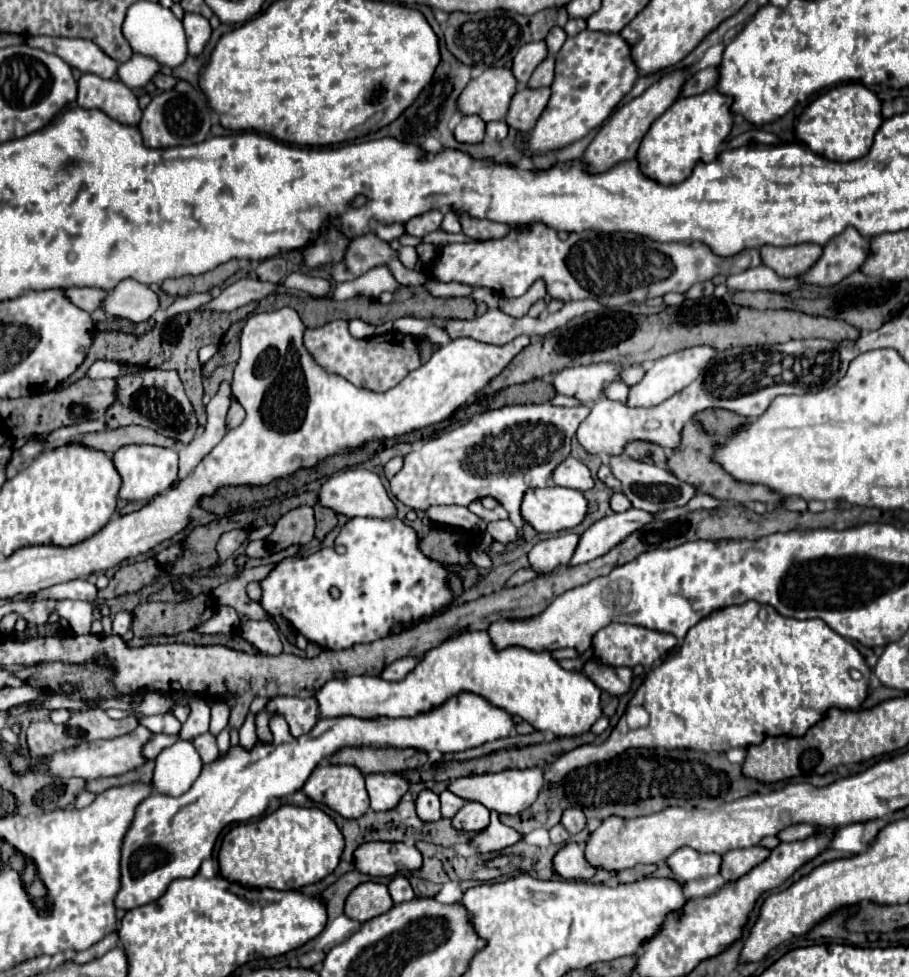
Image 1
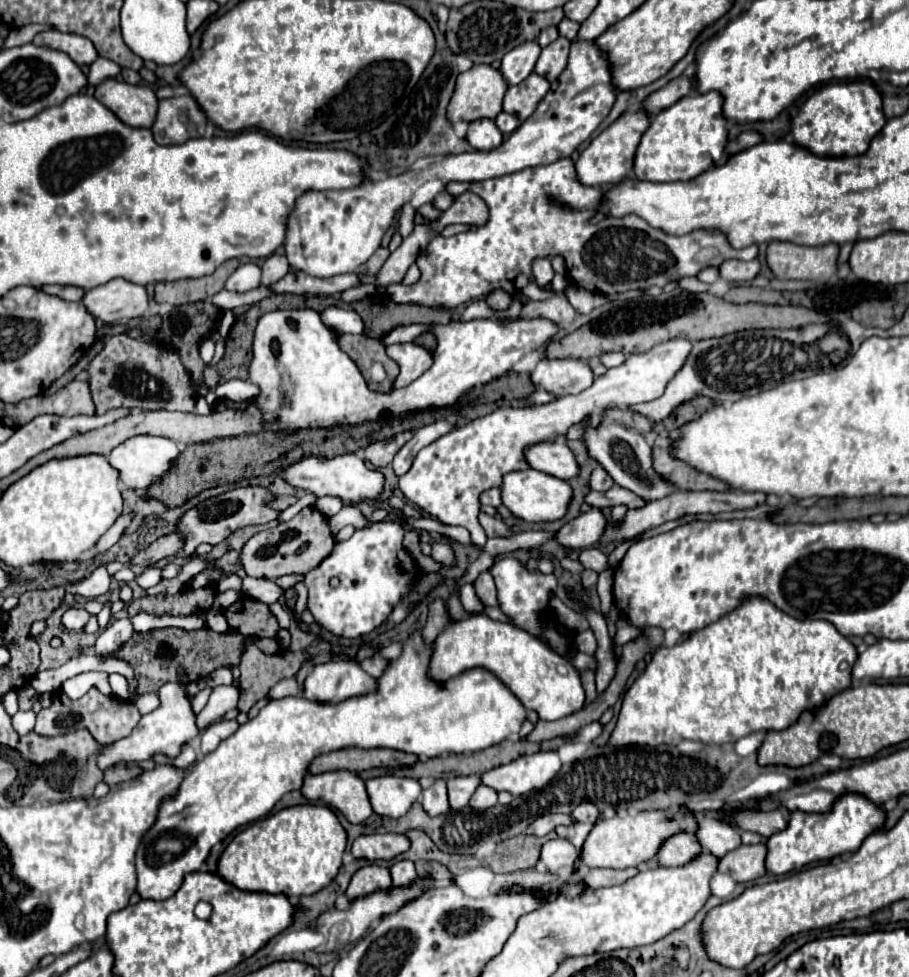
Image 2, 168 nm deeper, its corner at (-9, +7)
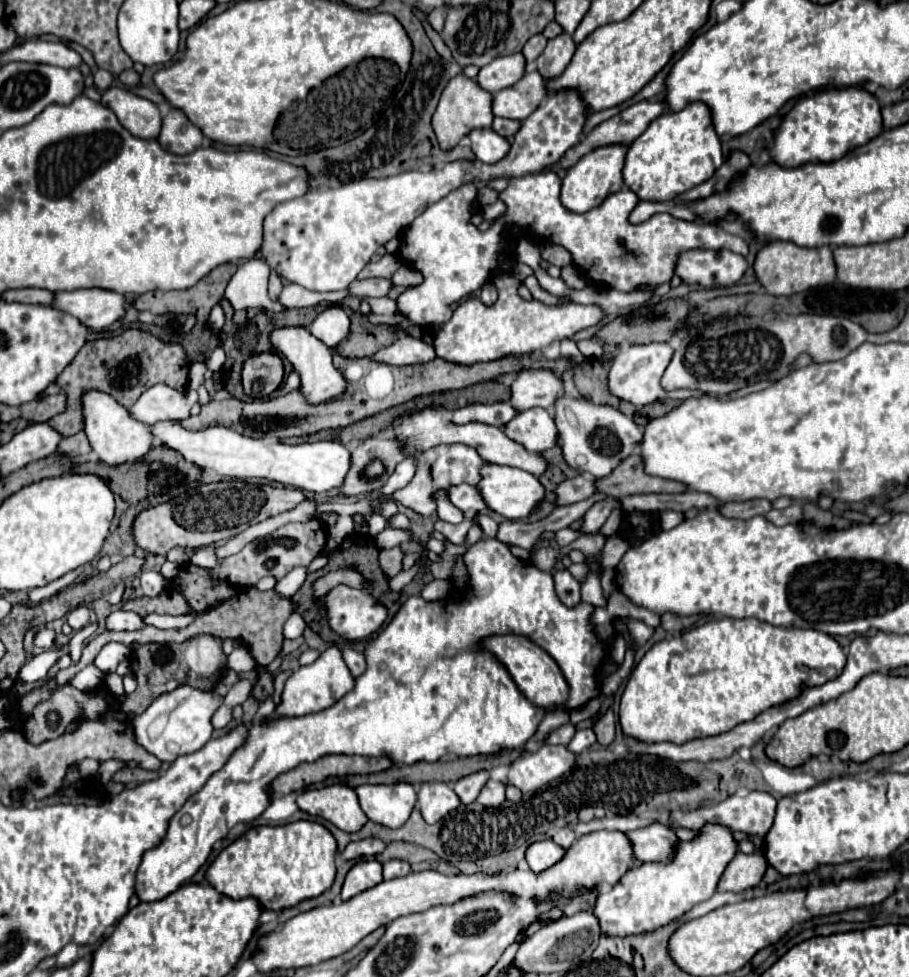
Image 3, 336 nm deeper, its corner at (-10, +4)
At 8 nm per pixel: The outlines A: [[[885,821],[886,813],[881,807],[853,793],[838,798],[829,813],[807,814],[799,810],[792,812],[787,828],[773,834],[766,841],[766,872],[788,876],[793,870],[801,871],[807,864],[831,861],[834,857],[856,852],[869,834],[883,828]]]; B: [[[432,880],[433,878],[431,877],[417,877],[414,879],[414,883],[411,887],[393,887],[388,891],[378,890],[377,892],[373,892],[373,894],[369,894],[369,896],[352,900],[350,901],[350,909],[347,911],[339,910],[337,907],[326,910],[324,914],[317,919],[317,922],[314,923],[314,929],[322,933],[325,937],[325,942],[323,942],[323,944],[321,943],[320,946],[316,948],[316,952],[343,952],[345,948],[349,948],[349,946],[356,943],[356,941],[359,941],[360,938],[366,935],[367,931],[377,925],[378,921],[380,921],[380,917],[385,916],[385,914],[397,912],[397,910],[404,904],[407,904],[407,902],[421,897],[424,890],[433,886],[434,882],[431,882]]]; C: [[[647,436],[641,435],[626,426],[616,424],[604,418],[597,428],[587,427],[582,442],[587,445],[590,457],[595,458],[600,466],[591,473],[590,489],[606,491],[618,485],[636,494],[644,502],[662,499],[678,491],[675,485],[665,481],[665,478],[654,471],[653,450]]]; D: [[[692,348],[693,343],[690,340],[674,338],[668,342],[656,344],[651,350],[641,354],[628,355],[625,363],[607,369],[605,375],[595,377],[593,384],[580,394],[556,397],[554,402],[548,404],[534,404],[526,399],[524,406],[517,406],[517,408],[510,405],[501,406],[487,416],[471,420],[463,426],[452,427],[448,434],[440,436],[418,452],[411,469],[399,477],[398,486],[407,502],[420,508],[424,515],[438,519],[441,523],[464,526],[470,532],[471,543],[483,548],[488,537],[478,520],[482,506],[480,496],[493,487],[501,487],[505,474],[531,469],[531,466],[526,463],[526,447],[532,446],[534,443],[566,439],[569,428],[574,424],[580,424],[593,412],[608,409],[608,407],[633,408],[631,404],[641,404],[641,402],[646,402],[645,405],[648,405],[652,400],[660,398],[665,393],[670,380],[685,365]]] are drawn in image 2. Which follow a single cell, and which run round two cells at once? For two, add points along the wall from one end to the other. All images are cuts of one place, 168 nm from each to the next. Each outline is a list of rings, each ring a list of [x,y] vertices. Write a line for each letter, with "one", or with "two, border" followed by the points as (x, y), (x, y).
A: one
B: one
C: two, border (600, 464), (608, 474), (616, 484)
D: one

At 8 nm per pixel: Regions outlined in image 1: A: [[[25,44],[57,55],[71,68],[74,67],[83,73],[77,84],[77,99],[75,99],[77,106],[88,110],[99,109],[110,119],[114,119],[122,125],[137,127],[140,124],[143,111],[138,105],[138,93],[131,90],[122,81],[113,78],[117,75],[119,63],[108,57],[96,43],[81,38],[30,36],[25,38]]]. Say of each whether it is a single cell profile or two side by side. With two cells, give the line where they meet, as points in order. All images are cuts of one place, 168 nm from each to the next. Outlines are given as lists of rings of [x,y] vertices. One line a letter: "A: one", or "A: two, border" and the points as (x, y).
A: two, border (83, 74), (91, 72), (103, 78), (112, 78)

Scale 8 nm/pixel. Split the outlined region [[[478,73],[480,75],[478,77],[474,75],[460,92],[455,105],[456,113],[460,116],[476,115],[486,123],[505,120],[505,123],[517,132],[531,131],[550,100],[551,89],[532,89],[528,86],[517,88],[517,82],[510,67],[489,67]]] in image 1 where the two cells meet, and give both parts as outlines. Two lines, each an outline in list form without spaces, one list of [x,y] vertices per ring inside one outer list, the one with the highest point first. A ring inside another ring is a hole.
[[[489,67],[478,71],[480,75],[474,75],[471,81],[464,86],[456,100],[455,110],[460,116],[476,115],[484,122],[505,120],[508,105],[514,93],[517,91],[517,82],[512,75],[510,67]]]
[[[517,88],[506,112],[505,123],[517,132],[527,133],[540,117],[550,100],[550,88]]]

